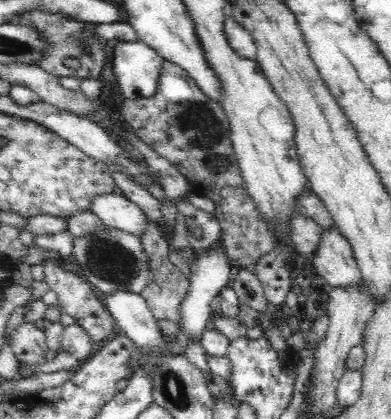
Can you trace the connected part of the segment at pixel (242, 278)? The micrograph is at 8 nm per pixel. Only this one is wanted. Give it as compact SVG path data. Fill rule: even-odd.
M239 267L236 277L233 279L233 285L230 287L236 292L240 303L258 313L267 311L268 302L264 295L263 286L252 268Z

